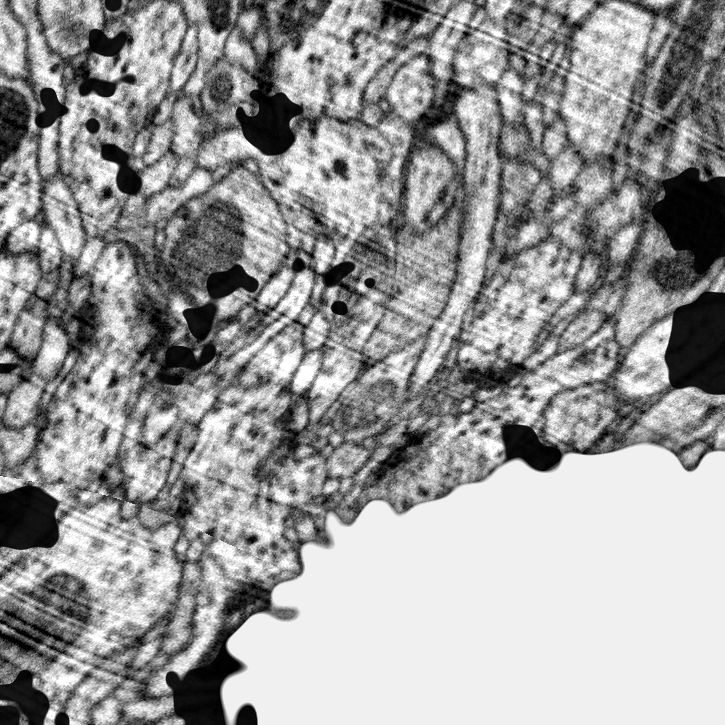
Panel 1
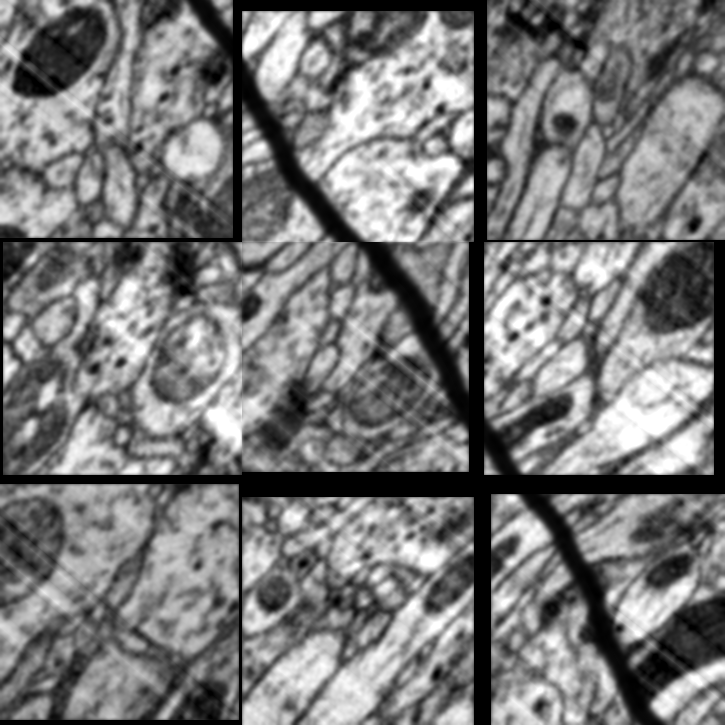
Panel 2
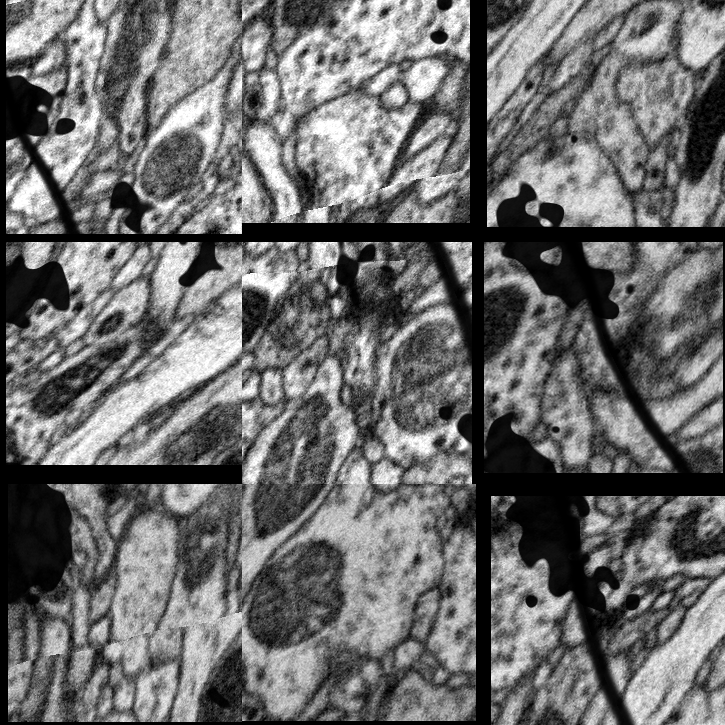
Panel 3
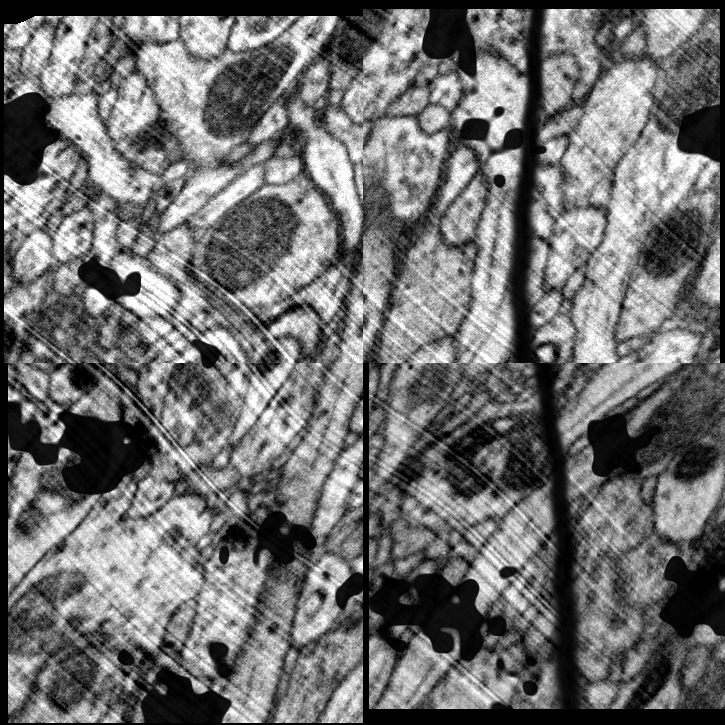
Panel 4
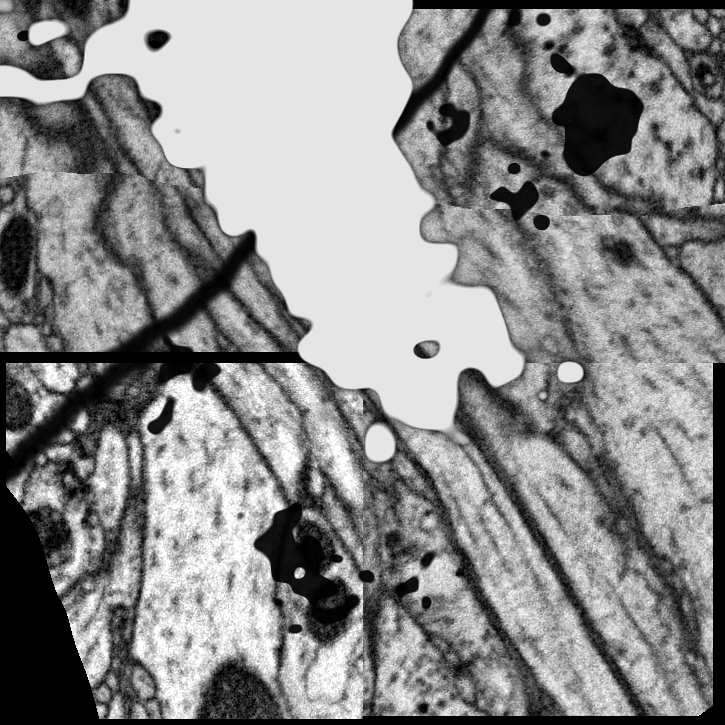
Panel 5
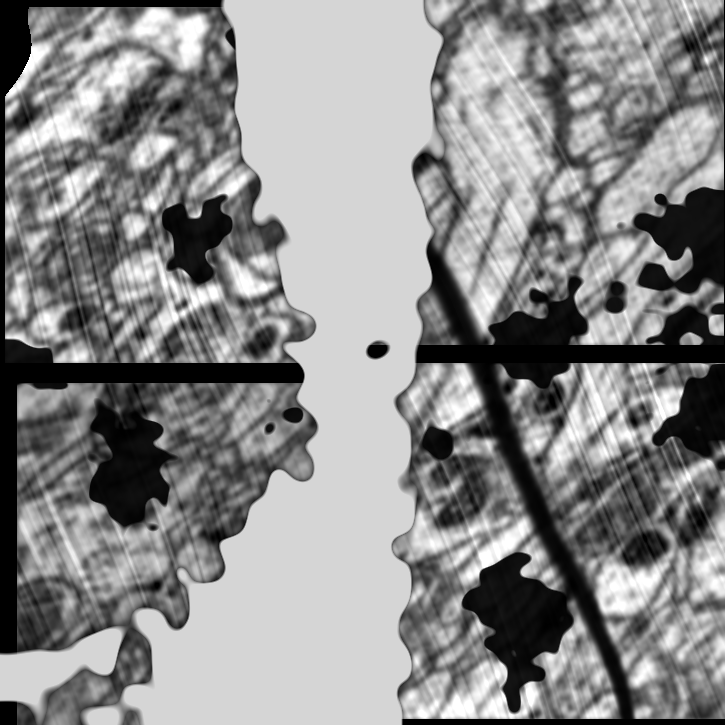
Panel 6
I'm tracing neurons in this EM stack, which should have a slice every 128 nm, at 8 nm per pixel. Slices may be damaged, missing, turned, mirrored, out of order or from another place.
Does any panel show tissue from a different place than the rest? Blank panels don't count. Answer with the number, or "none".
5

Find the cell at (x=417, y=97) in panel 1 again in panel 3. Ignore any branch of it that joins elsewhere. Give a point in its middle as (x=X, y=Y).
(x=426, y=76)

